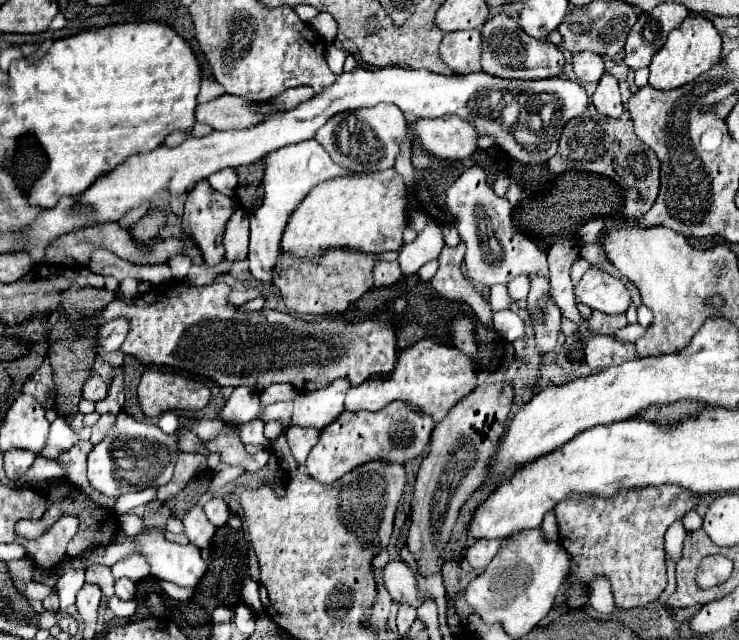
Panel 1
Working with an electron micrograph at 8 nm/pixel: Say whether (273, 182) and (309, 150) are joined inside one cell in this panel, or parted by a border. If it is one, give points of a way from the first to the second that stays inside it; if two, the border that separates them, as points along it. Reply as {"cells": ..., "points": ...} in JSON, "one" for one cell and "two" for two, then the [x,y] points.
{"cells":"one","points":[[288,162]]}

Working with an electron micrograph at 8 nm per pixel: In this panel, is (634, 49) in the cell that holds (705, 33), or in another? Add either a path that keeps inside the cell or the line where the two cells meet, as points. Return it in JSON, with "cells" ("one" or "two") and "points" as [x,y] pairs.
{"cells":"two","points":[[649,68],[652,57],[664,46],[668,35],[674,29],[677,29],[690,13]]}

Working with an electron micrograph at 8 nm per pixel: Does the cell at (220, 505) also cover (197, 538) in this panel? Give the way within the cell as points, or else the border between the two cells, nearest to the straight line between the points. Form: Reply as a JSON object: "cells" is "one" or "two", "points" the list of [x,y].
{"cells":"two","points":[[203,507],[206,517],[208,517],[208,519],[212,522],[212,525],[215,525],[217,528]]}

